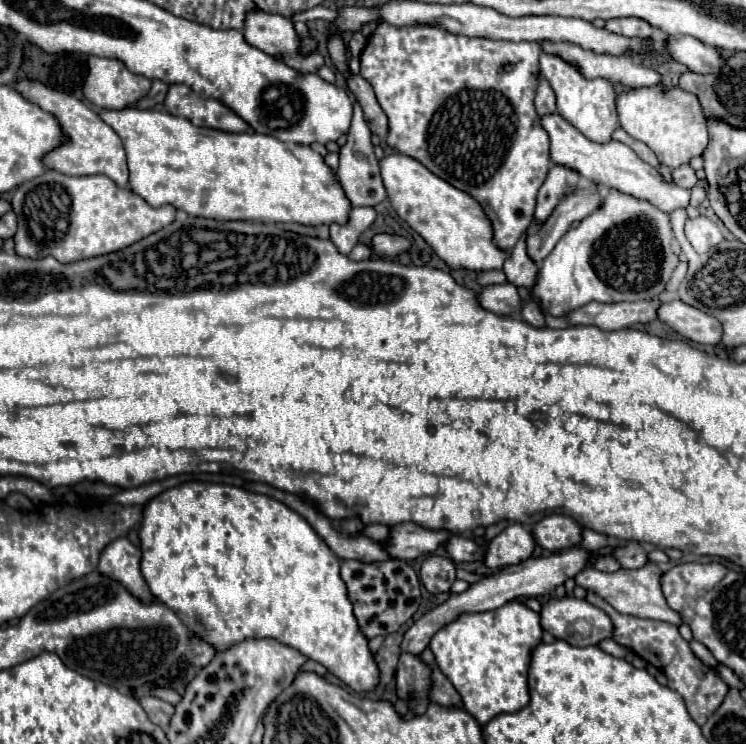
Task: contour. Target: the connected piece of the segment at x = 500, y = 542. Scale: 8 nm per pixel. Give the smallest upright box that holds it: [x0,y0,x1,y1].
[484,522,536,570]

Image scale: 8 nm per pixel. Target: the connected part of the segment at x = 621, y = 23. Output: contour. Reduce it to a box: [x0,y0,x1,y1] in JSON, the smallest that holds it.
[606,18,654,38]

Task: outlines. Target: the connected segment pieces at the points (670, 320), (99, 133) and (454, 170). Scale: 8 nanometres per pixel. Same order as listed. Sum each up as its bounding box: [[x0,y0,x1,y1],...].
[[658,300,722,346],[14,78,128,186],[360,22,550,250]]

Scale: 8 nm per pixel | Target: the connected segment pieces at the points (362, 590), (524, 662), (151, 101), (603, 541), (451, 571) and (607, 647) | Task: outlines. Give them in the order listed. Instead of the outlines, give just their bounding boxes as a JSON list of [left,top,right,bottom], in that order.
[[340,558,422,640],[430,602,542,726],[134,80,168,108],[580,530,608,550],[420,554,456,594],[600,638,629,658]]

